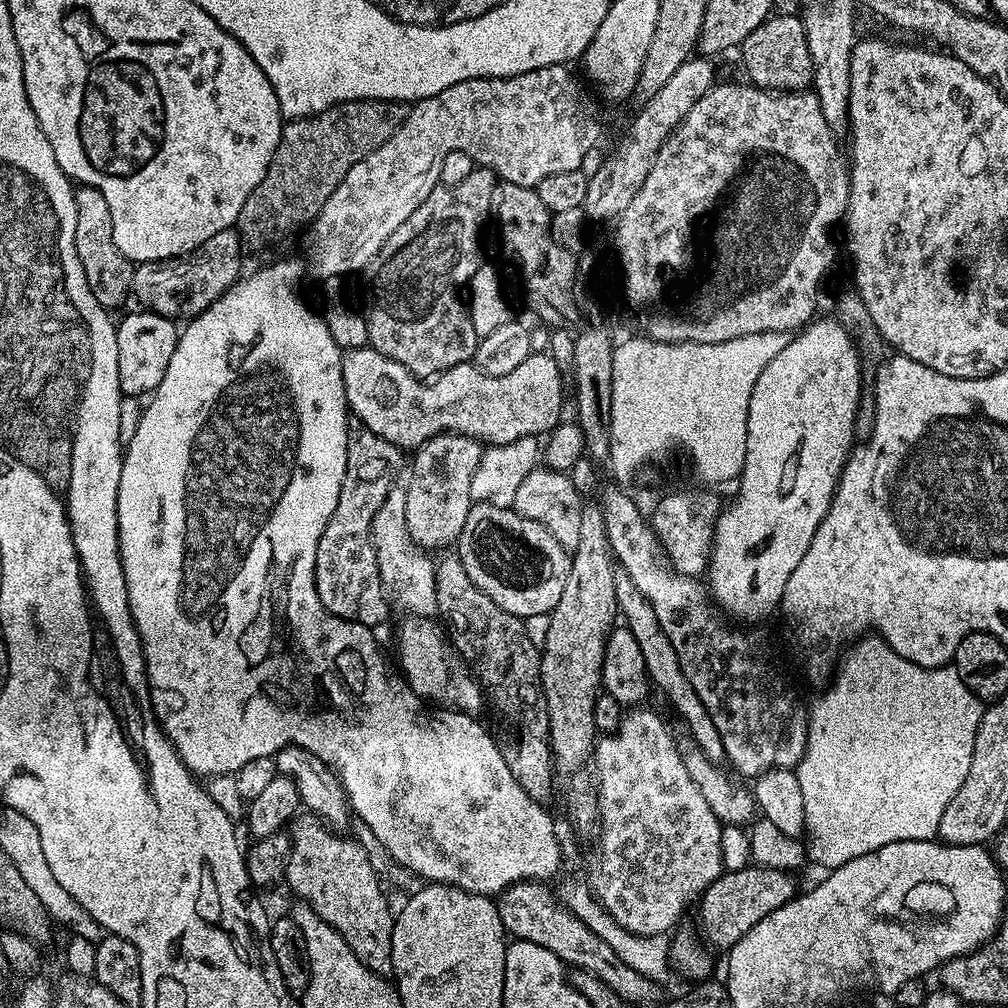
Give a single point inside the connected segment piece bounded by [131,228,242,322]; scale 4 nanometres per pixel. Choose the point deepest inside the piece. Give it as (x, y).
(180, 288)

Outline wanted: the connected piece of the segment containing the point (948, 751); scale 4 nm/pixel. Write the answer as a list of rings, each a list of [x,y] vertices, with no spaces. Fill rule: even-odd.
[[[868,634],[857,639],[843,653],[835,669],[834,679],[828,686],[829,688],[817,698],[816,705],[811,705],[808,714],[806,750],[804,757],[794,769],[798,786],[802,786],[802,806],[806,806],[807,859],[811,863],[821,864],[824,870],[831,870],[854,858],[862,858],[862,854],[870,854],[890,842],[933,839],[940,831],[942,814],[946,814],[946,806],[950,806],[950,798],[954,798],[962,782],[966,782],[966,774],[970,770],[970,762],[974,754],[974,738],[978,734],[980,720],[984,717],[985,705],[965,689],[962,678],[956,675],[955,667],[923,668],[918,666],[902,658],[887,642],[875,634]]]

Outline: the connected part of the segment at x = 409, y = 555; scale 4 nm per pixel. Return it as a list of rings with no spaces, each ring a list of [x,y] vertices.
[[[394,486],[386,494],[378,514],[372,519],[370,539],[376,551],[380,583],[405,608],[405,613],[429,618],[437,615],[436,611],[436,565],[427,551],[421,550],[412,540],[406,526],[406,494],[404,488]]]

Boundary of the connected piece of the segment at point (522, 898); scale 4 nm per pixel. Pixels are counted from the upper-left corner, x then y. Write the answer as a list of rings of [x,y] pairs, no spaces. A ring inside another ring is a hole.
[[[525,882],[512,884],[505,892],[499,893],[496,909],[502,918],[502,926],[509,937],[517,940],[529,940],[538,946],[546,946],[550,954],[554,954],[565,965],[581,972],[594,974],[594,978],[602,978],[614,994],[621,996],[629,1006],[648,1004],[656,996],[657,985],[638,970],[626,966],[614,950],[587,928],[586,923],[579,920],[568,908],[565,908],[554,895],[553,889],[544,882]]]

